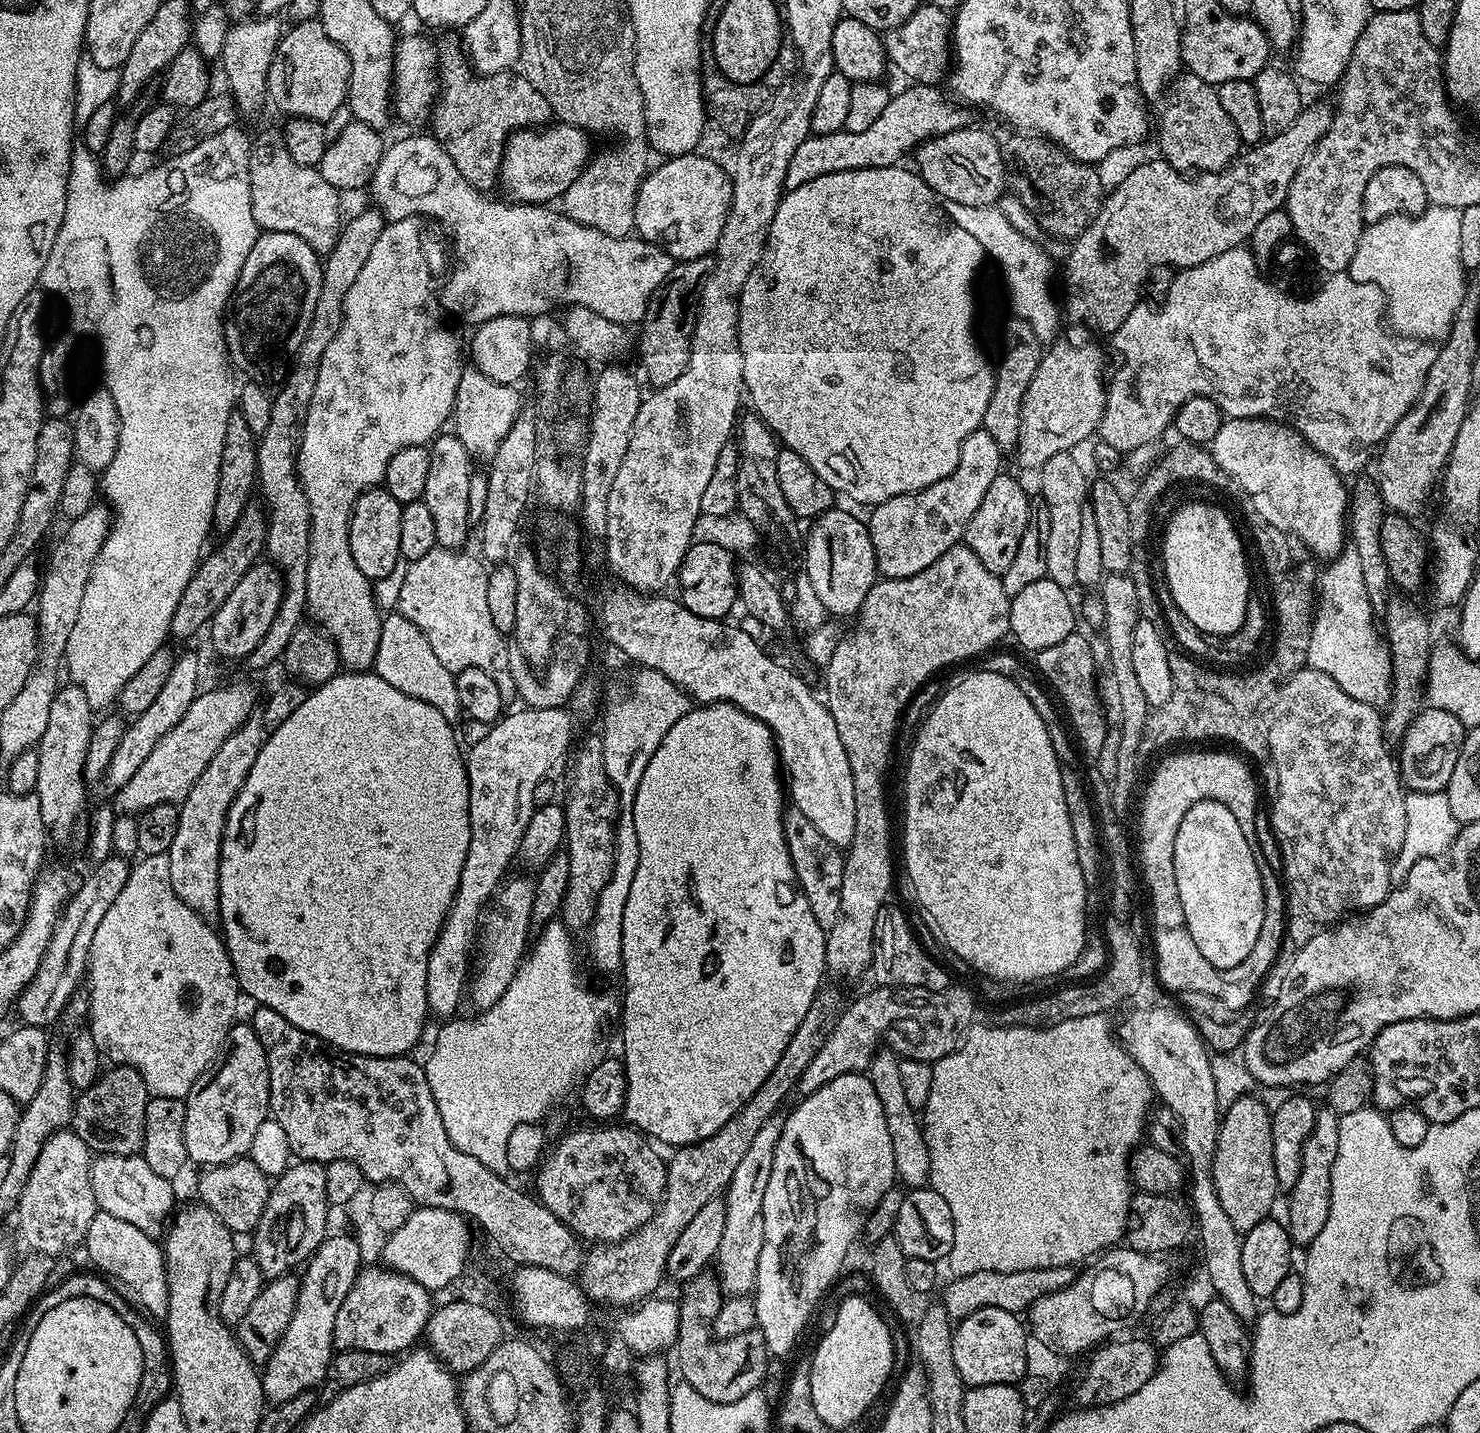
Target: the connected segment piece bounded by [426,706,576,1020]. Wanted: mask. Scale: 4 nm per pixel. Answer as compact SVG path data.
M523 707L522 710L516 712L509 711L506 715L503 715L500 720L491 725L485 732L487 732L472 748L470 754L467 753L465 768L467 770L468 778L468 793L470 794L470 814L471 814L471 842L470 850L467 852L466 862L463 864L462 878L459 879L458 890L456 891L455 898L452 899L451 909L447 914L443 922L443 928L439 932L438 939L435 940L434 946L431 948L430 958L427 960L426 968L426 996L429 1013L433 1017L440 1017L440 1020L453 1019L459 1012L457 1012L460 1002L464 1000L466 992L466 985L470 976L470 967L472 964L472 957L470 958L470 952L475 949L478 933L480 930L480 923L485 906L489 903L489 900L495 895L495 892L499 889L503 878L507 875L506 870L512 860L515 859L521 838L523 838L523 832L525 831L530 818L536 809L536 790L542 780L542 778L560 761L564 754L567 752L571 742L573 734L576 734L576 727L573 717L565 707L559 708L529 708Z

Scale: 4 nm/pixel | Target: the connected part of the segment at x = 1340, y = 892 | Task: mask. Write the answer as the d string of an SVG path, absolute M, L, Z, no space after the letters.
M1305 666L1279 685L1267 701L1262 712L1262 735L1266 741L1267 755L1272 755L1272 764L1276 767L1276 801L1272 804L1272 832L1280 843L1280 856L1285 860L1282 880L1287 891L1291 895L1293 892L1300 899L1301 906L1320 923L1320 926L1335 925L1353 914L1366 912L1369 908L1381 904L1394 887L1392 861L1406 838L1406 789L1400 778L1397 761L1393 755L1391 758L1388 754L1389 745L1384 735L1384 717L1381 709L1375 704L1350 698L1350 694L1346 694L1346 690L1342 690L1342 686L1338 686L1338 682L1330 678L1330 674L1322 674L1322 670Z

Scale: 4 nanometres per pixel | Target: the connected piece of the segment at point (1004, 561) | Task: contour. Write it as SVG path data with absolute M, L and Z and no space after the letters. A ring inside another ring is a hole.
M1001 474L990 482L978 510L974 510L974 518L970 518L964 531L963 543L974 550L975 557L982 562L982 566L986 566L986 570L990 570L990 574L1002 577L1018 555L1026 522L1030 522L1030 492L1014 477Z

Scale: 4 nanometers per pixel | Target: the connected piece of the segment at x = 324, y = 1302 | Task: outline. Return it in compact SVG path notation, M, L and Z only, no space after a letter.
M345 1234L327 1237L318 1246L318 1250L306 1261L300 1276L298 1302L294 1314L290 1318L290 1326L282 1334L274 1354L262 1368L264 1395L269 1401L281 1404L303 1392L311 1392L329 1375L334 1355L334 1318L338 1318L338 1306L346 1302L346 1294L350 1294L350 1286L354 1286L356 1275L360 1272L362 1263L359 1254L359 1242L355 1235Z

